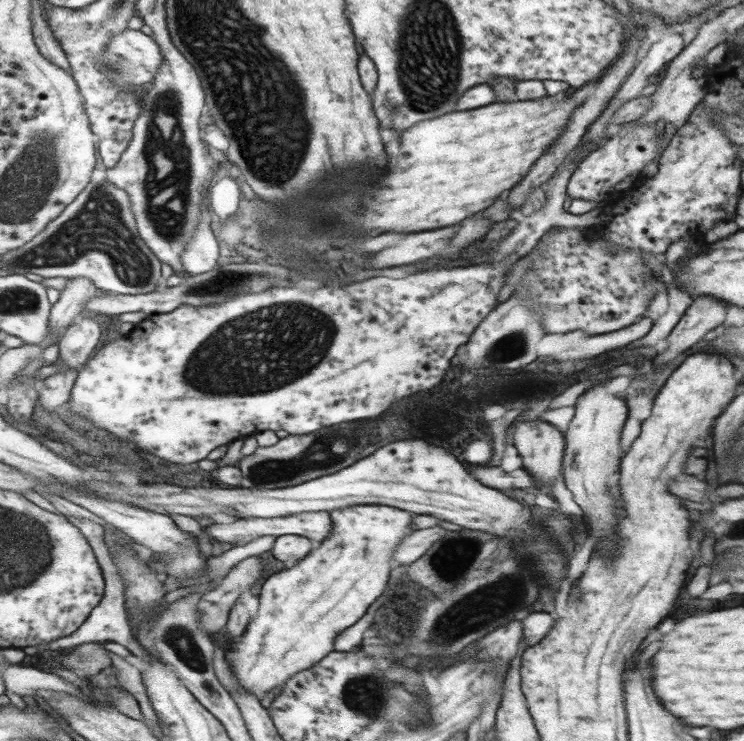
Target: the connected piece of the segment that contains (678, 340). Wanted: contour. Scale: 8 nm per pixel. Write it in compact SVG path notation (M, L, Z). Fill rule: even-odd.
M712 298L694 300L694 304L686 310L682 322L668 336L668 348L654 358L654 364L664 366L684 350L692 348L696 342L704 338L706 332L714 330L724 322L726 310L728 306L720 300L712 300Z

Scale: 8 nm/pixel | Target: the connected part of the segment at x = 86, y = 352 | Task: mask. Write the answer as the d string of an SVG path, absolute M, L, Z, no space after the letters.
M84 317L80 323L68 326L58 342L57 362L42 366L34 379L44 382L59 370L82 369L96 350L94 345L102 340L102 336L102 326L91 317Z

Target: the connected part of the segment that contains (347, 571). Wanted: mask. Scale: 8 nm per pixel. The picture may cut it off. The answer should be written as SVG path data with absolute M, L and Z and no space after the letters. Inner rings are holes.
M350 506L350 508L343 508L330 511L332 518L332 532L328 535L328 538L318 546L318 550L312 550L312 554L307 556L304 560L301 560L297 565L292 567L292 570L282 570L280 574L272 576L266 586L261 591L260 595L260 607L257 617L251 622L244 638L240 640L240 643L234 642L231 646L232 650L228 651L228 661L232 665L233 671L239 678L242 687L254 695L264 698L268 692L272 692L274 688L282 687L294 678L300 672L312 668L314 664L320 662L326 654L330 654L334 650L334 640L340 632L344 632L346 628L350 628L352 624L356 624L364 614L366 610L370 608L370 604L384 592L386 584L388 584L388 578L390 578L390 558L392 558L392 552L398 548L398 544L406 538L409 534L412 534L412 518L414 514L410 512L404 512L404 510L396 510L396 508L390 508L390 506Z

